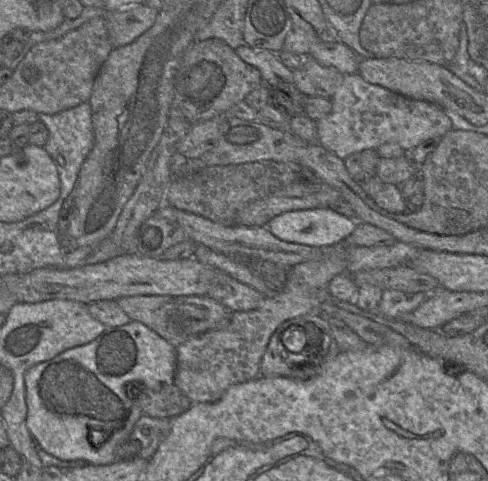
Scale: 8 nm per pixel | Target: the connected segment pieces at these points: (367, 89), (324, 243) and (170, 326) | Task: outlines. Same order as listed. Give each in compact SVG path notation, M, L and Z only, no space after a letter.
M357 72L345 75L331 98L331 112L316 121L317 144L341 159L367 149L395 142L407 153L422 142L443 137L452 130L452 122L436 104L415 100L365 81Z
M331 208L294 210L282 213L271 219L266 227L278 239L316 247L328 247L346 243L345 239L355 230L358 221L342 216Z
M140 295L116 301L131 320L143 323L174 347L199 334L224 328L233 314L225 305L208 296Z

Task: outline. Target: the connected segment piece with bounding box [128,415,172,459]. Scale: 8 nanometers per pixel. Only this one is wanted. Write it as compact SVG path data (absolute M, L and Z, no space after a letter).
M142 415L136 422L128 441L144 442L144 449L132 459L149 459L171 430L172 418L156 418Z

